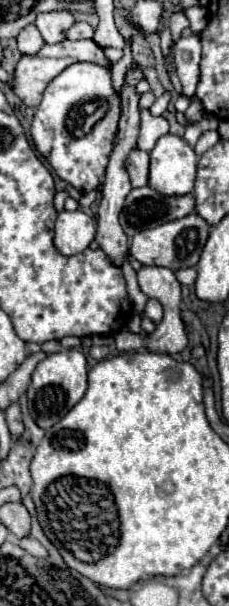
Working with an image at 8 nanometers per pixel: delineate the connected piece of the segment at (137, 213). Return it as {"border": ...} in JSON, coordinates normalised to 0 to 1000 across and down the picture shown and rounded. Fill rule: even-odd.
{"border":[[[624,307],[581,310],[546,330],[546,343],[520,356],[537,383],[572,393],[616,376],[677,376],[721,366],[799,360],[852,347],[852,323],[712,323],[686,314]]]}

